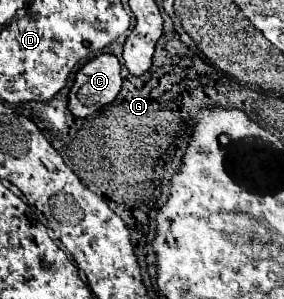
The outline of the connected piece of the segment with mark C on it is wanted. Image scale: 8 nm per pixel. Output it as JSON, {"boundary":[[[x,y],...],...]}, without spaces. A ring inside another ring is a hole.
{"boundary":[[[102,53],[76,73],[68,95],[68,107],[76,117],[88,117],[112,103],[120,93],[120,85],[120,63],[116,55]]]}

